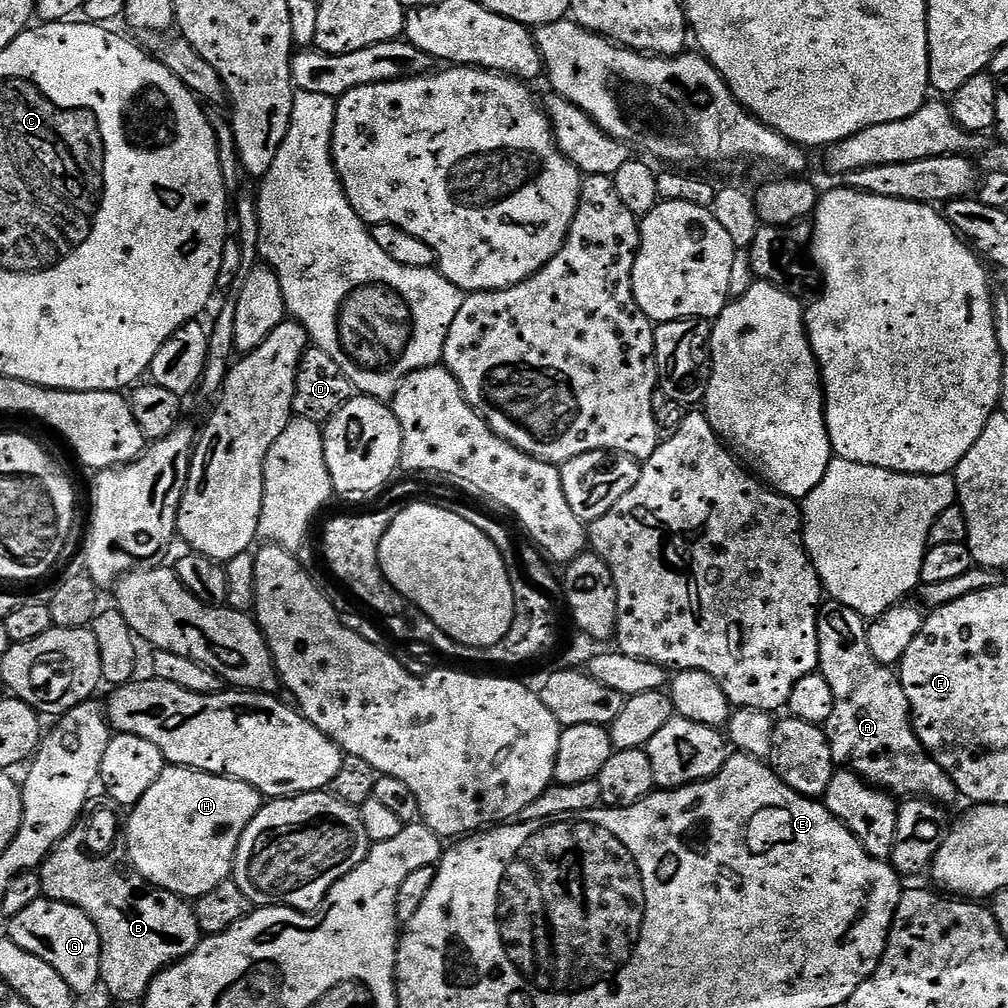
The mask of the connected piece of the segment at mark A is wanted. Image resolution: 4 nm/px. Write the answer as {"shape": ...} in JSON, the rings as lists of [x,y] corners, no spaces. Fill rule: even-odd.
{"shape":[[[831,598],[821,603],[818,614],[818,671],[826,678],[826,682],[830,682],[830,690],[834,690],[834,710],[830,710],[826,733],[835,763],[855,772],[869,784],[893,797],[927,798],[941,806],[948,806],[958,796],[954,782],[920,745],[916,731],[912,728],[912,708],[908,704],[906,690],[902,690],[899,675],[891,667],[880,664],[871,654],[867,630],[865,617],[850,610],[850,606],[842,606],[842,602]]]}

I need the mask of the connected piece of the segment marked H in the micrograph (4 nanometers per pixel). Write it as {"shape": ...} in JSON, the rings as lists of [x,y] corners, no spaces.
{"shape":[[[165,767],[164,773],[158,778],[158,782],[154,782],[154,786],[150,786],[150,790],[146,790],[146,794],[142,794],[142,798],[127,813],[127,816],[129,815],[128,820],[126,816],[126,847],[128,849],[128,860],[130,864],[133,864],[131,867],[134,869],[135,875],[142,877],[156,888],[165,888],[167,892],[175,892],[176,895],[185,898],[210,894],[210,890],[214,890],[214,886],[218,886],[222,881],[233,875],[232,864],[236,861],[238,842],[242,838],[246,826],[250,826],[250,822],[258,814],[261,806],[262,797],[260,792],[246,782],[231,780],[229,776],[215,776],[209,772],[197,772],[194,768]]]}

